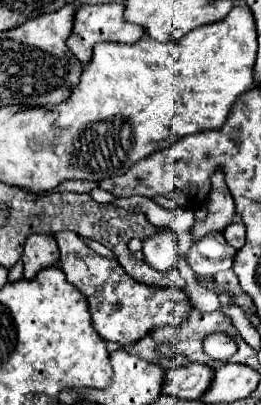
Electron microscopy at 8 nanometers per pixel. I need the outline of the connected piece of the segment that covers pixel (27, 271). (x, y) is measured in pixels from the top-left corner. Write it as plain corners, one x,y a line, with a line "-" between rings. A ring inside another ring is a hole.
30,234
24,244
24,278
32,280
42,268
54,266
58,262
58,244
52,234

